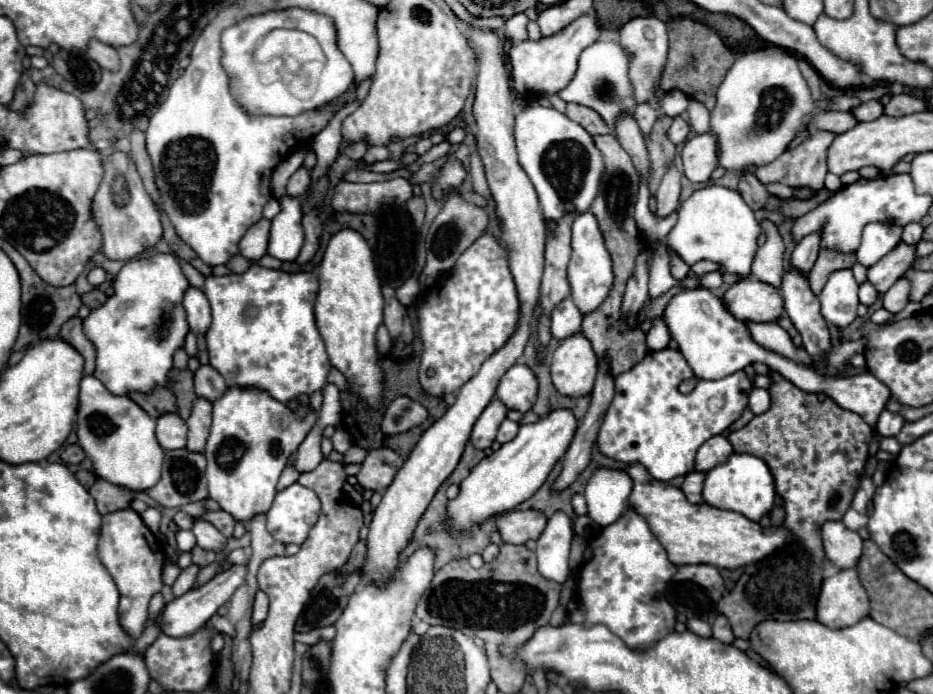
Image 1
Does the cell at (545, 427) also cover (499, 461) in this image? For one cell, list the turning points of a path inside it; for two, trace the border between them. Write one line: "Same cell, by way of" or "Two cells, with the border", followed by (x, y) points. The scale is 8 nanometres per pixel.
Same cell, by way of (508, 471), (497, 463)

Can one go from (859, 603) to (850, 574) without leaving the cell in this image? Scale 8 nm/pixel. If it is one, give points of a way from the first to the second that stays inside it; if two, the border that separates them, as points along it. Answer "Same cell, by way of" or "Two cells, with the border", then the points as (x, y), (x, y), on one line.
Same cell, by way of (858, 605), (843, 591)

